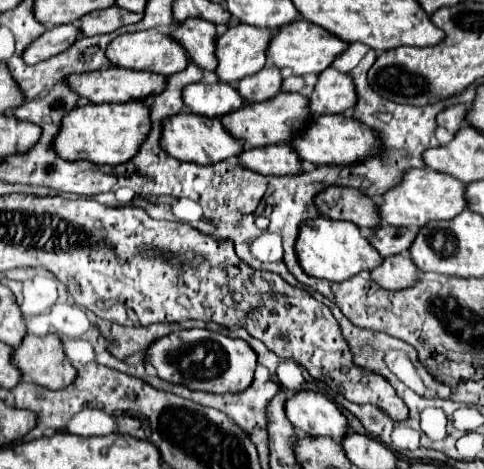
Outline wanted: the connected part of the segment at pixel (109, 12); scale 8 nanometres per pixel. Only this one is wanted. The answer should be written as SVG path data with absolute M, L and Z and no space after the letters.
M114 5L114 7L92 11L92 13L84 15L80 19L80 33L84 37L102 35L102 33L110 33L110 31L122 27L122 25L136 23L140 19L142 19L140 13L130 13L130 11L124 11L124 9L120 9L120 7Z

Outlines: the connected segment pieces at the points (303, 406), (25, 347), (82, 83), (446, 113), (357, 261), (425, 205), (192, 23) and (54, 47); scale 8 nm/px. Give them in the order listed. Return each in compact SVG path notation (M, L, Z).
M298 391L286 401L286 415L298 433L310 437L332 437L342 441L348 435L346 415L324 395Z
M26 335L24 343L14 351L12 359L28 381L36 381L38 385L54 389L54 391L64 389L64 385L70 385L76 379L76 369L70 365L58 335L44 335L44 337Z
M108 67L98 69L96 73L72 73L68 77L68 87L78 95L88 99L90 103L126 103L126 101L138 101L146 99L148 95L156 95L164 89L164 75L156 75L150 71L132 71L122 67Z
M458 103L458 105L450 105L450 107L446 107L446 109L442 109L440 113L438 113L438 125L440 127L444 127L444 129L448 129L450 133L456 133L458 129L460 129L460 125L462 125L462 119L464 119L464 113L466 113L466 109L468 109L468 105L464 105L464 103Z
M314 217L312 221L304 221L296 239L296 257L300 267L320 279L328 281L346 281L360 271L370 271L380 265L380 253L370 245L364 237L362 229L348 221L332 221L326 217Z
M406 169L402 181L396 187L388 189L378 203L380 223L382 225L396 225L396 227L422 227L432 219L452 219L460 211L466 209L464 201L466 185L448 177L446 173L432 171L432 169Z
M190 17L188 21L178 23L176 29L170 33L170 37L186 49L192 63L208 71L216 69L216 55L214 55L216 27L210 21Z
M58 25L52 29L46 29L36 41L32 41L22 57L26 65L34 65L38 61L44 61L52 55L62 53L62 49L68 49L72 45L72 41L78 39L78 27L74 25Z

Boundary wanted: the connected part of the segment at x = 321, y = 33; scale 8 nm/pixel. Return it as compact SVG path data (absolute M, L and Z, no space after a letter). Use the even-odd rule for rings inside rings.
M300 19L300 21L294 21L292 25L282 25L280 29L274 29L272 41L268 45L268 61L272 65L276 65L278 69L290 67L294 71L294 75L306 75L306 73L318 75L346 47L348 47L348 43L340 41L336 35L328 33L320 25L314 25L314 23L306 21L306 19Z

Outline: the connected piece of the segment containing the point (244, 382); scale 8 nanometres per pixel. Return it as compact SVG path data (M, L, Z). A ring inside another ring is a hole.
M208 329L178 331L154 341L146 351L146 363L154 365L166 381L206 393L240 393L254 381L256 351L242 339L232 339Z

